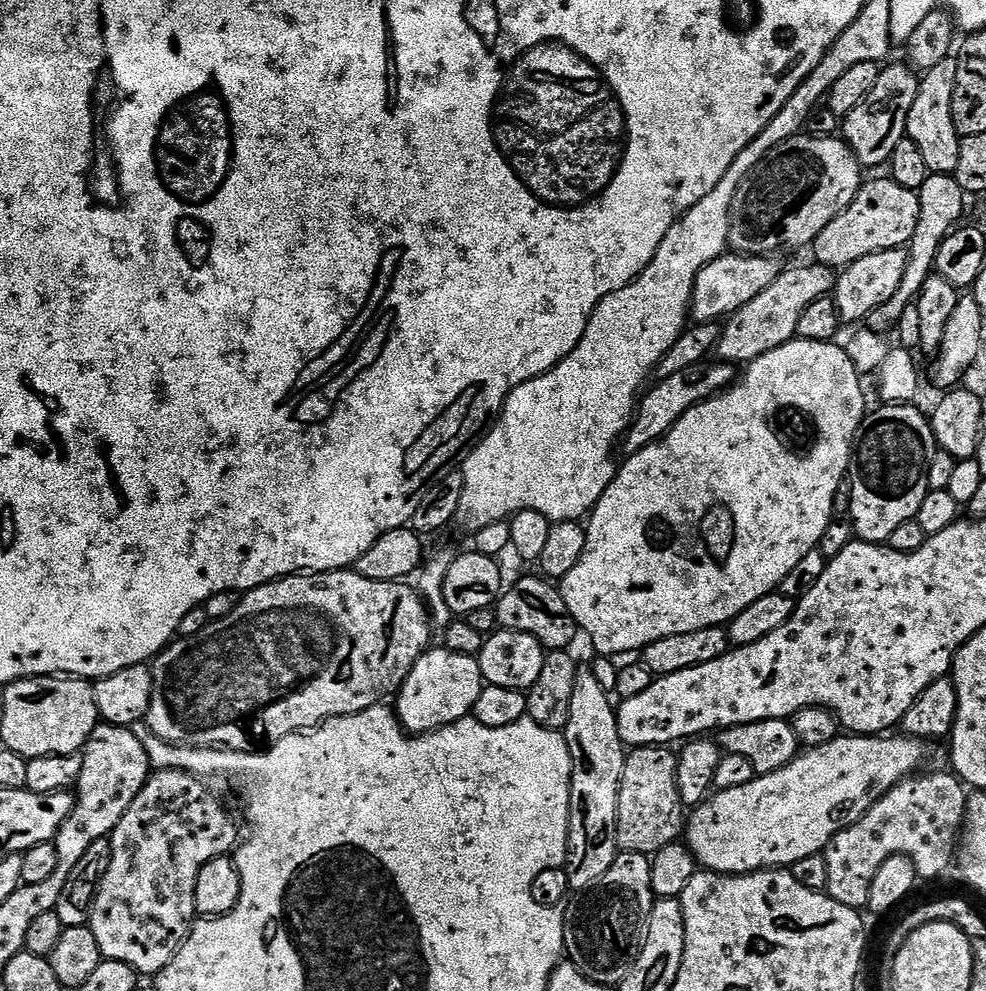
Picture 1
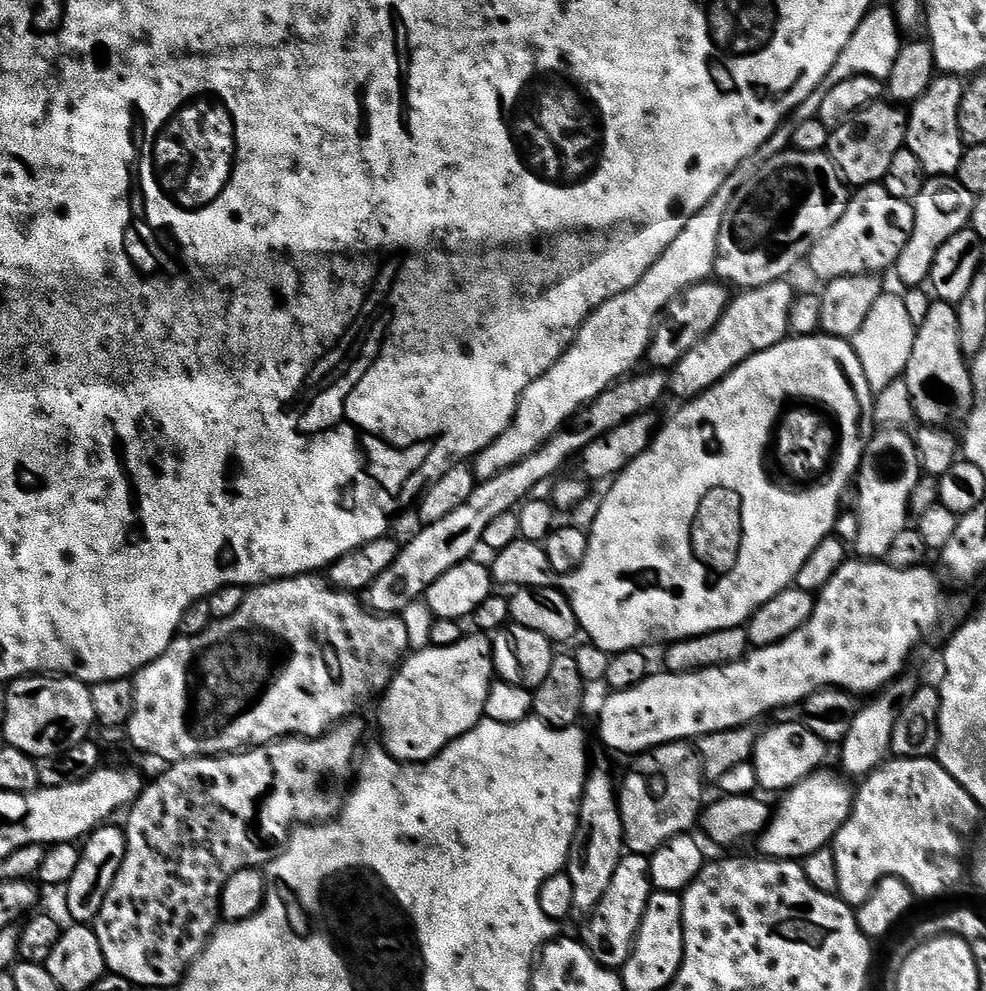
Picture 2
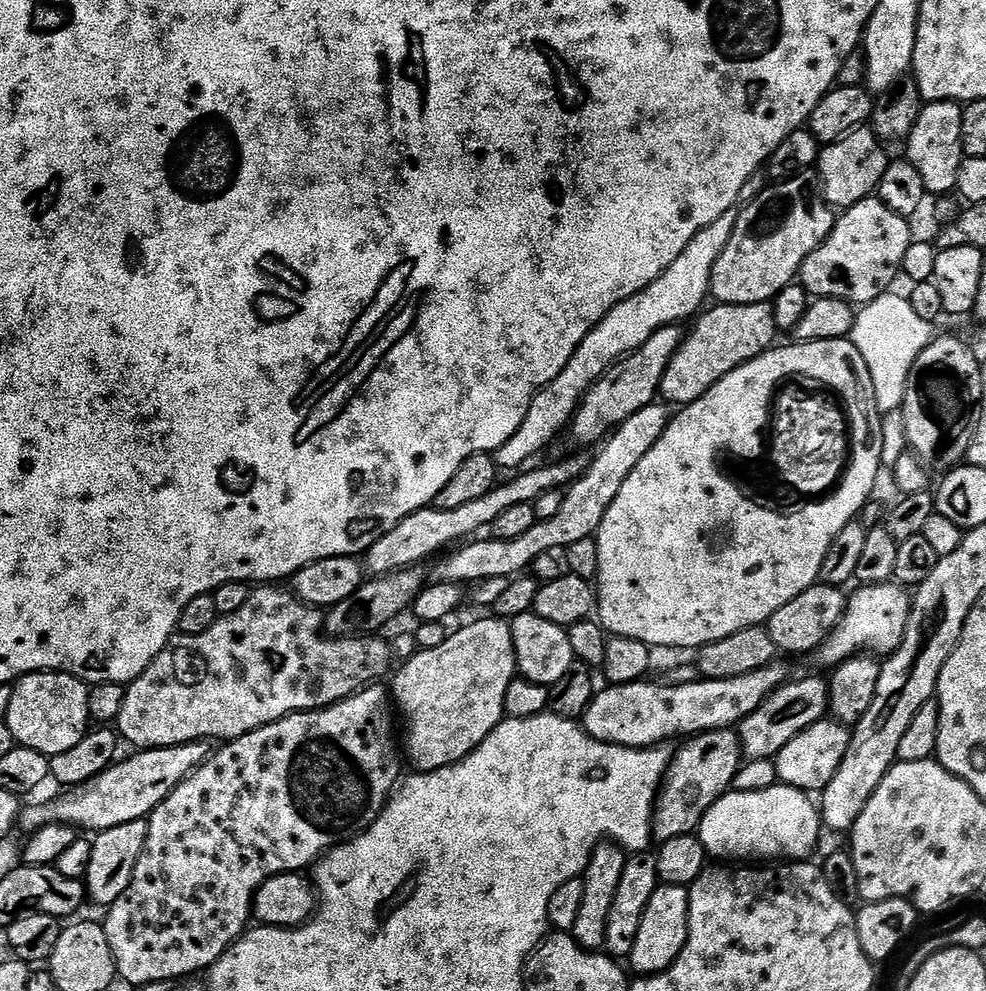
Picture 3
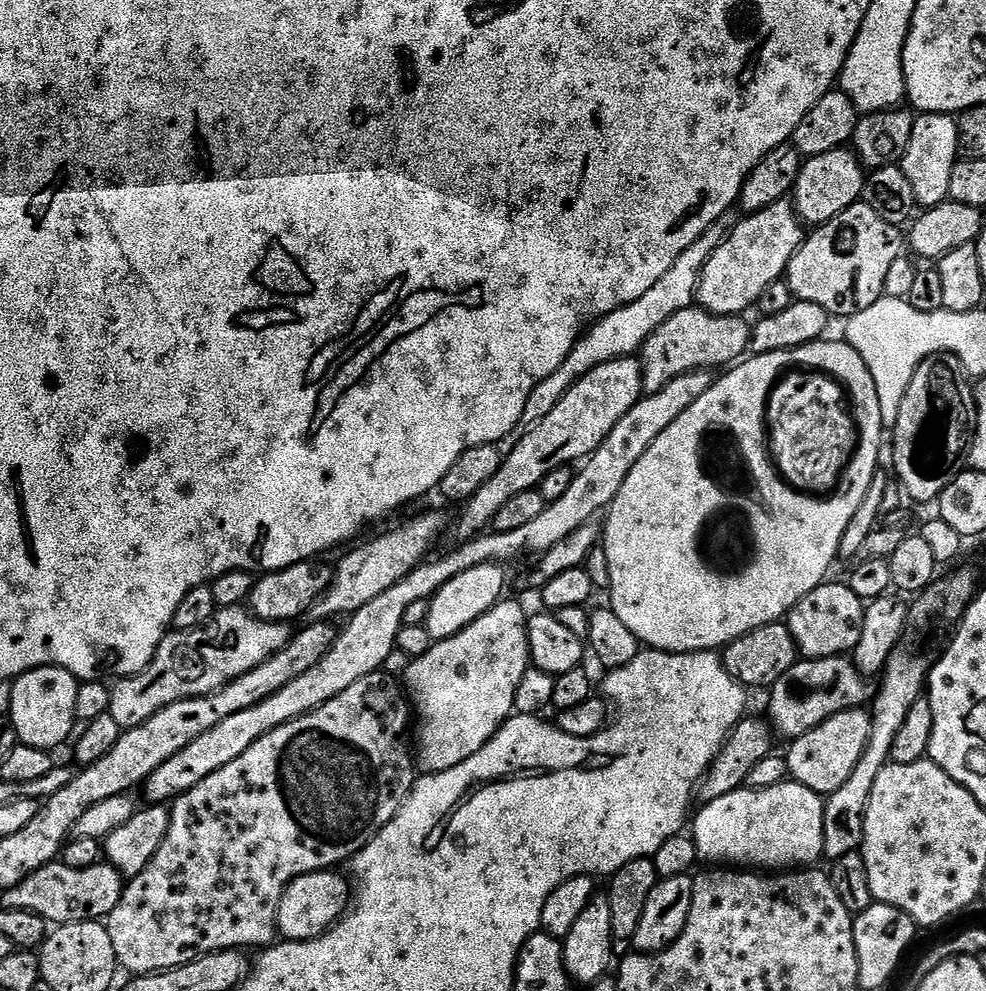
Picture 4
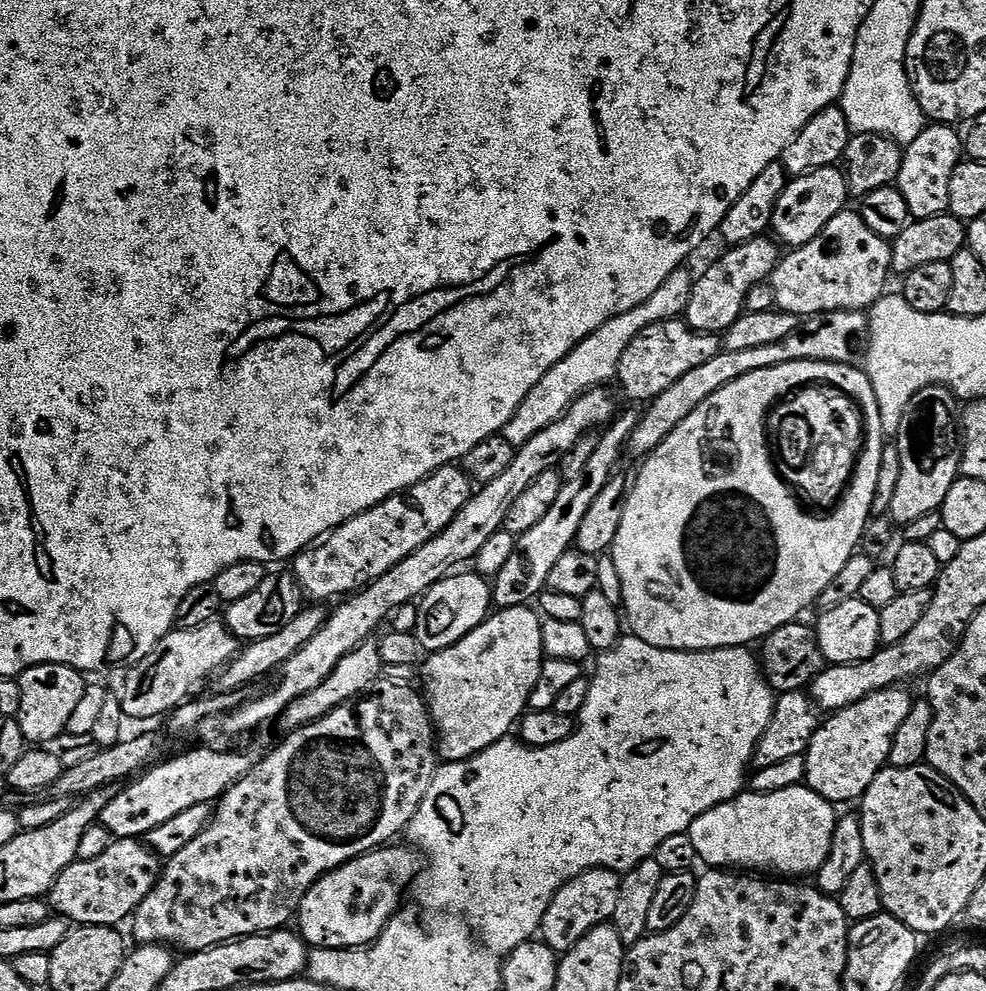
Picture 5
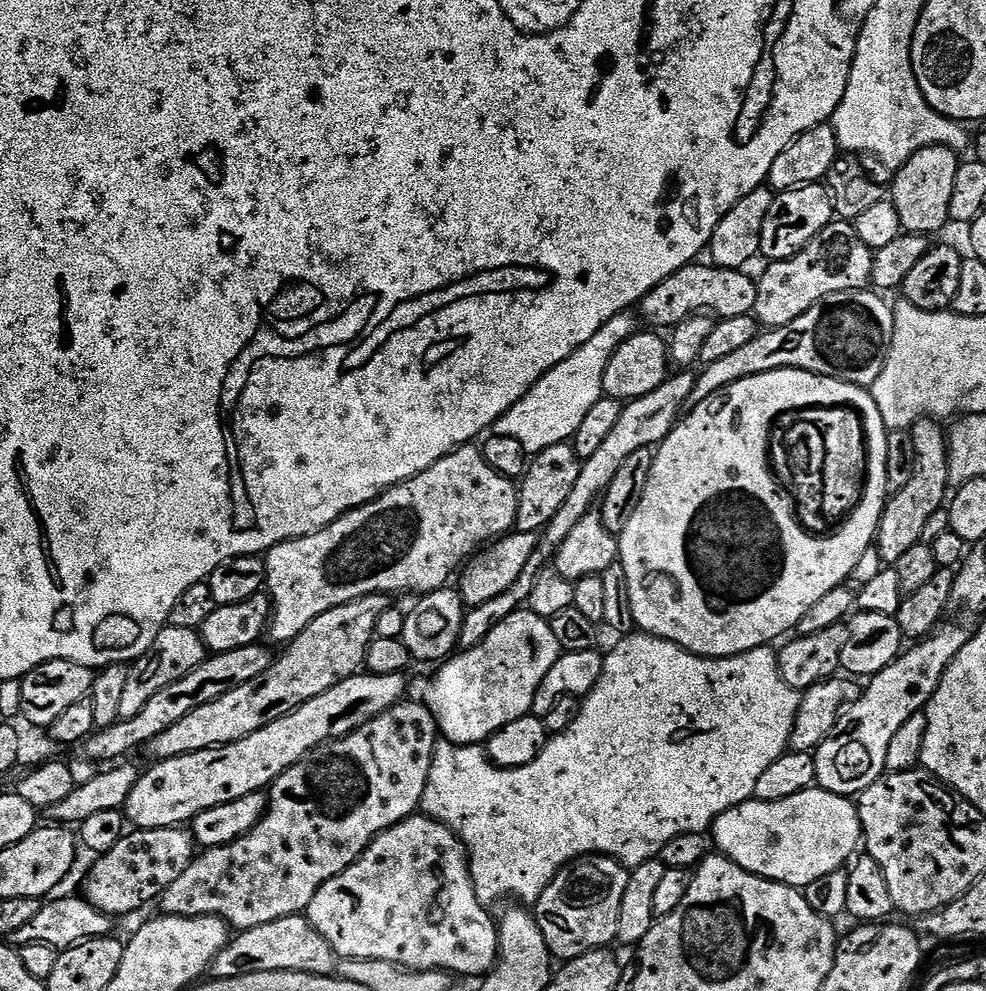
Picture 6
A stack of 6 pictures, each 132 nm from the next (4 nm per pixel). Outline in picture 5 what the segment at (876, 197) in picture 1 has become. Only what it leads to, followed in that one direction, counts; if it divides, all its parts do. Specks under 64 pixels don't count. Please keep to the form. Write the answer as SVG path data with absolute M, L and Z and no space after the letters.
M859 211L839 212L822 234L801 248L793 248L772 271L770 283L776 308L801 318L823 312L864 312L885 295L892 272L892 246L874 234Z

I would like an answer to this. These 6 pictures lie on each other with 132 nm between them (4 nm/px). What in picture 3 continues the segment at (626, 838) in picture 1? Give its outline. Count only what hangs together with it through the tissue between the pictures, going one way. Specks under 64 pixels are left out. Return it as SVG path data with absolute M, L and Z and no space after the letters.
M727 728L693 735L680 749L664 774L652 814L652 834L663 842L675 836L687 836L699 829L706 810L732 787L732 779L742 763L737 733Z

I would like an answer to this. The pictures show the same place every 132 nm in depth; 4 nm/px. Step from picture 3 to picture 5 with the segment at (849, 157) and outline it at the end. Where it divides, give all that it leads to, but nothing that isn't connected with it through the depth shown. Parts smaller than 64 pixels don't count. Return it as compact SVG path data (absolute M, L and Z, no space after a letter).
M836 166L819 168L804 176L789 179L788 185L782 190L782 198L778 198L778 206L774 206L771 231L775 239L781 245L788 244L789 249L809 244L814 238L818 238L818 234L822 234L824 227L839 212L849 207L848 196L850 197L848 179Z

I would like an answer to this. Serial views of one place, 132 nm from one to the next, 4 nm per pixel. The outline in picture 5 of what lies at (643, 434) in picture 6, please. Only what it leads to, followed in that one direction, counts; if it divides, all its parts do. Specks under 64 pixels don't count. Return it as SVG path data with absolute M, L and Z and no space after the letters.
M621 411L616 419L603 429L604 437L601 435L597 439L594 454L586 461L586 467L575 478L564 481L562 490L558 490L554 506L550 506L550 514L546 514L546 518L542 518L538 526L516 537L516 545L510 554L510 559L494 577L492 603L497 609L531 605L540 593L547 589L551 568L558 563L558 558L562 558L562 554L569 552L575 545L578 526L582 526L586 510L590 510L594 498L602 494L602 490L617 471L616 463L619 462L620 455L625 455L628 439L636 428L637 419L637 413Z

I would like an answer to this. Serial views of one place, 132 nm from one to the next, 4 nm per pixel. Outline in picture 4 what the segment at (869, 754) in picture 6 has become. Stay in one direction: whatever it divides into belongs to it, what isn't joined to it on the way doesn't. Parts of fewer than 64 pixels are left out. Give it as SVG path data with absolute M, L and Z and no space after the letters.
M849 710L834 714L814 730L802 734L787 746L788 776L795 783L821 794L837 792L853 773L868 743L872 717L864 710Z

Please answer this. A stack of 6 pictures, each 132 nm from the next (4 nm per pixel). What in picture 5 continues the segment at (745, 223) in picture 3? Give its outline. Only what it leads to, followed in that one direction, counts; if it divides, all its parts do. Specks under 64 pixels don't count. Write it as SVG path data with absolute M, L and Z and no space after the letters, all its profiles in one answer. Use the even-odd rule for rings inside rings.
M760 236L745 244L727 249L721 260L716 260L701 276L695 277L692 293L688 299L686 322L696 332L723 334L739 316L744 315L744 303L754 286L765 283L782 259L782 252L775 239ZM769 239L769 240L768 240ZM777 248L777 249L776 249Z

